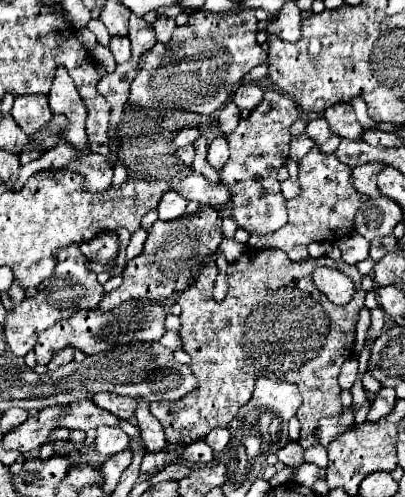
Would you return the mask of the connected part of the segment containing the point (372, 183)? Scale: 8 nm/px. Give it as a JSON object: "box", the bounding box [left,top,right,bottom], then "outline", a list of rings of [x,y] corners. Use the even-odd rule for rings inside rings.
{"box":[351,162,383,198],"outline":[[[369,162],[369,164],[363,164],[363,166],[355,166],[353,172],[351,172],[355,190],[367,194],[369,198],[377,198],[377,196],[379,196],[377,172],[379,172],[381,168],[383,168],[383,164],[379,164],[379,162]]]}

